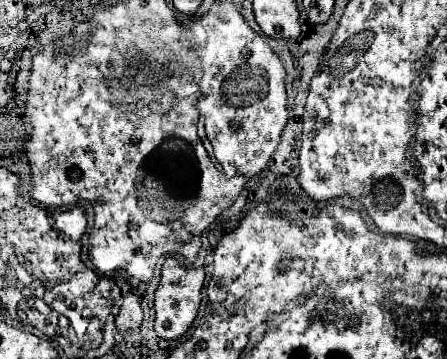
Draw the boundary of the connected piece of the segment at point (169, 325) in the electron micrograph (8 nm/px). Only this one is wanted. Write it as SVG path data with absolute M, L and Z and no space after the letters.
M167 258L161 270L161 282L155 290L155 332L161 340L179 340L193 324L199 304L201 304L201 288L203 288L205 272L203 268L185 268L175 258Z

